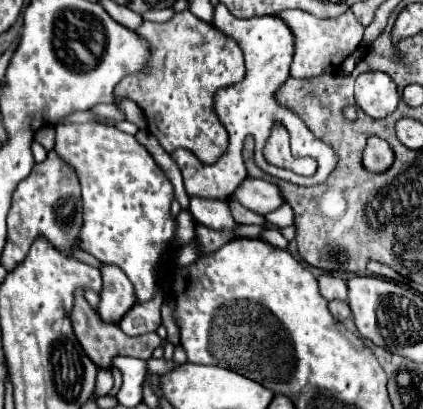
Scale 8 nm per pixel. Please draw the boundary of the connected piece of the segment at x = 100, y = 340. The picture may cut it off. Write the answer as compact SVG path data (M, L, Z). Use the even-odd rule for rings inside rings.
M83 289L75 291L75 305L73 305L73 311L71 311L71 325L73 325L75 337L81 343L83 351L99 367L111 367L111 357L115 357L115 355L129 355L129 357L137 357L137 359L149 359L153 349L161 345L161 337L157 333L129 337L117 325L103 323L103 319L99 319L99 315L89 307L89 303L83 295Z

